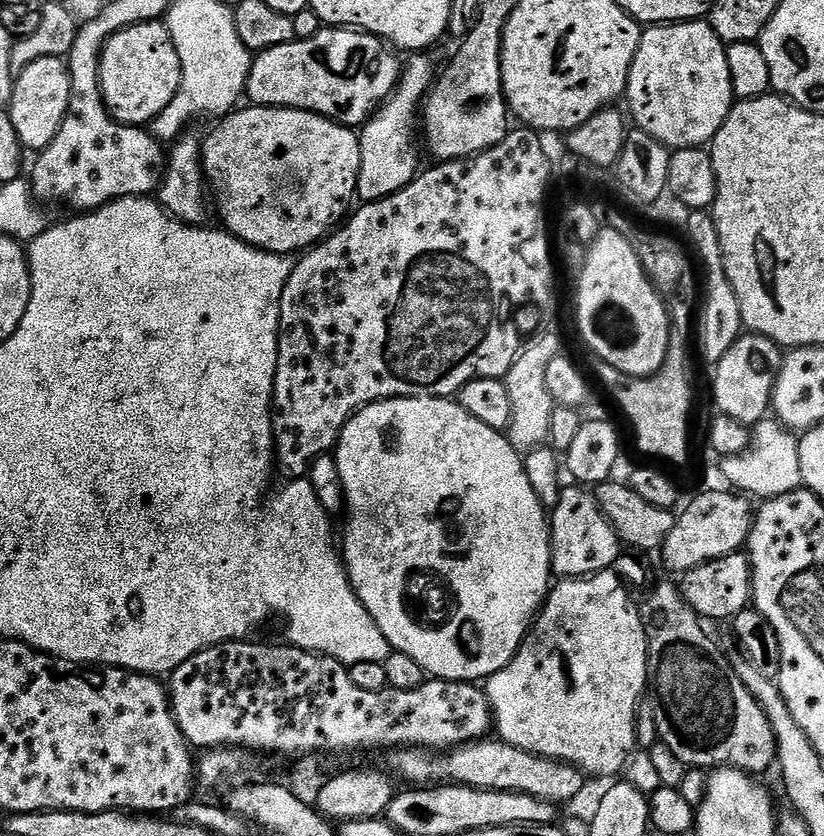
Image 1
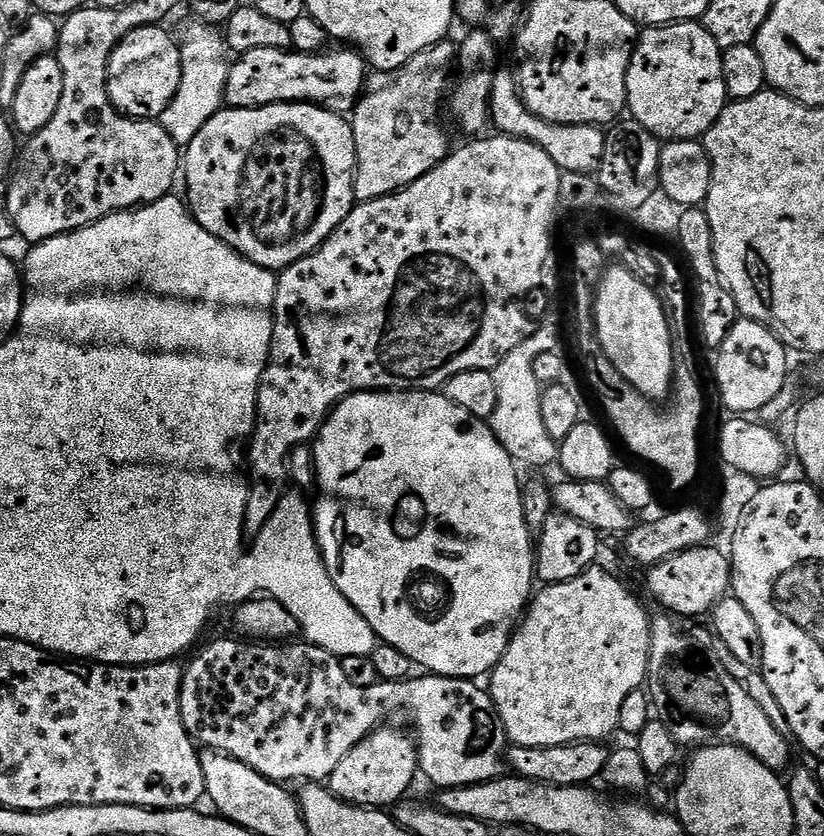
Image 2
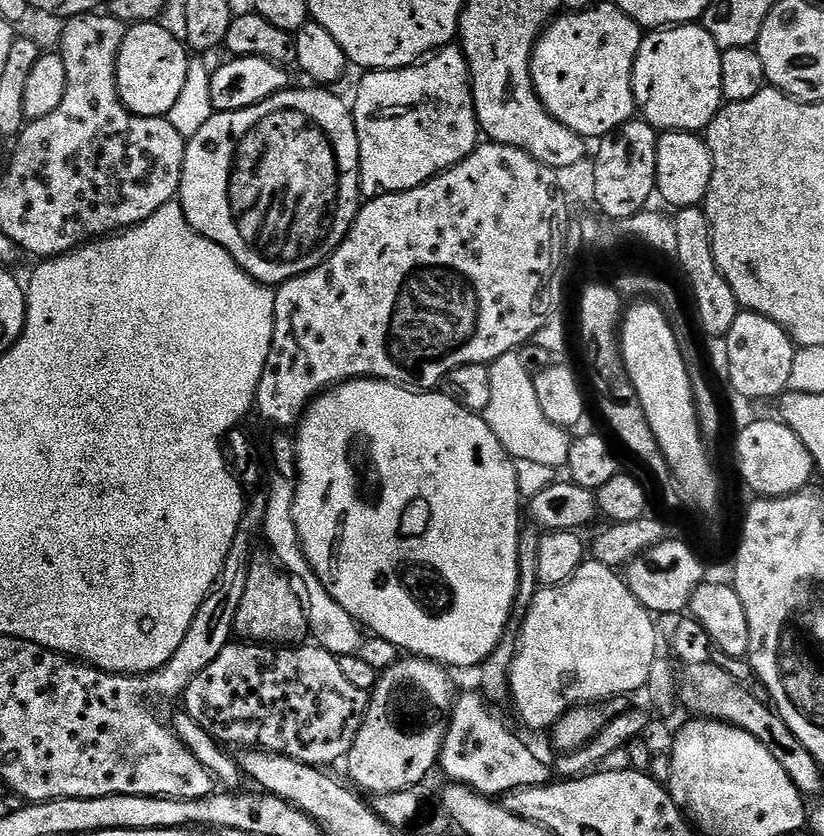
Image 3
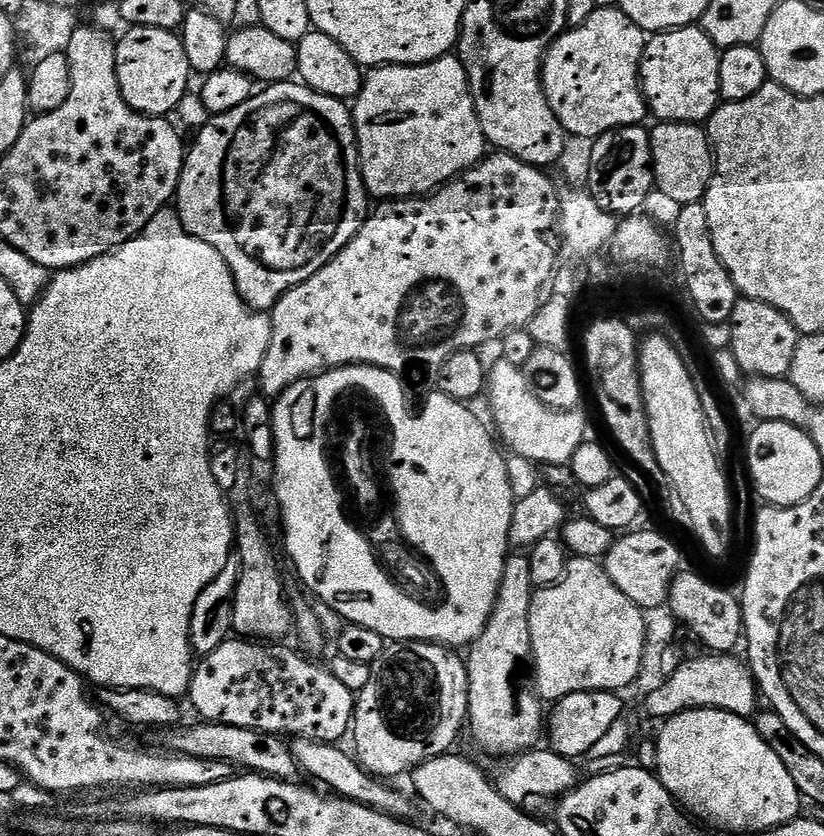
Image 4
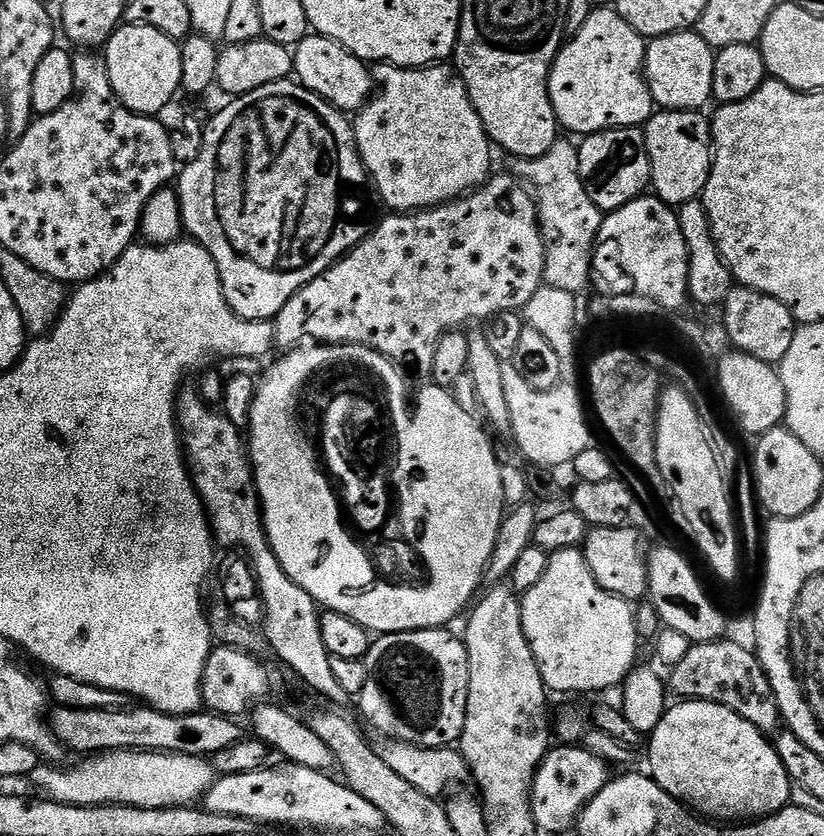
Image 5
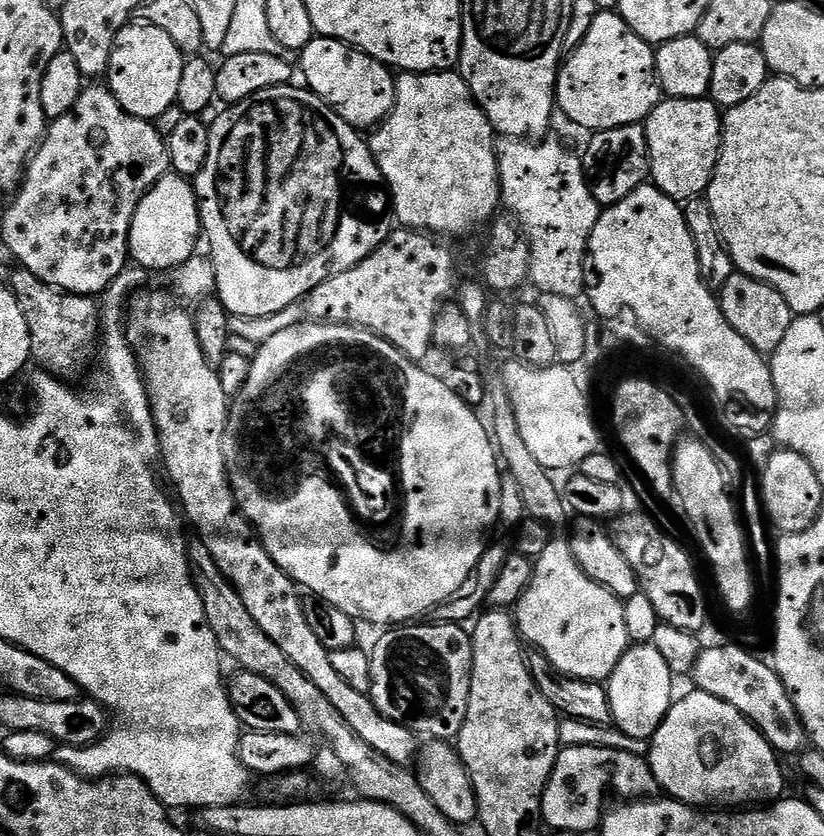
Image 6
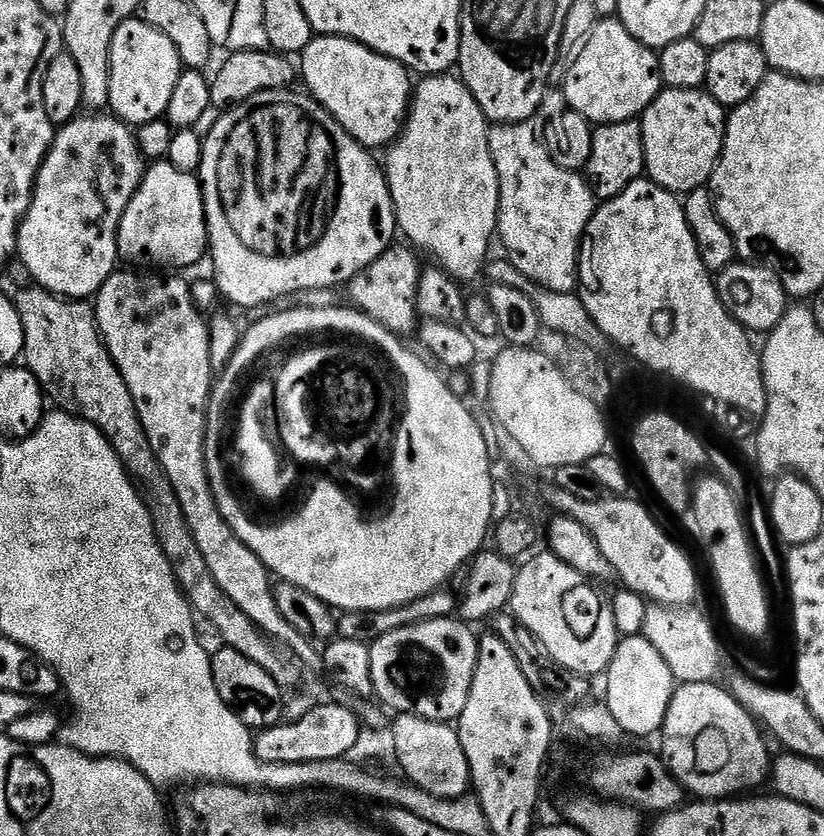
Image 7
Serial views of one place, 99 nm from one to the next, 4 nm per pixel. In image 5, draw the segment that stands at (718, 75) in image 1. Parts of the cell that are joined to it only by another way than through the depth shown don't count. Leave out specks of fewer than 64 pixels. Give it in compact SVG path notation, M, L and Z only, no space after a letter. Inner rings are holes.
M685 30L647 41L644 49L644 78L657 109L694 112L712 100L716 52L700 37L699 31Z

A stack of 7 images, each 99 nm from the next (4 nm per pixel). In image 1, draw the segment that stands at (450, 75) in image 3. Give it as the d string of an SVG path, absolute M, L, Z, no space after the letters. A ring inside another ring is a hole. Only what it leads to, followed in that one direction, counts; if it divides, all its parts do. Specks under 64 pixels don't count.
M416 54L409 64L403 65L396 91L376 109L376 115L359 129L360 173L356 183L356 196L371 202L393 196L418 175L416 168L416 140L418 144L418 113L437 75L428 54Z

